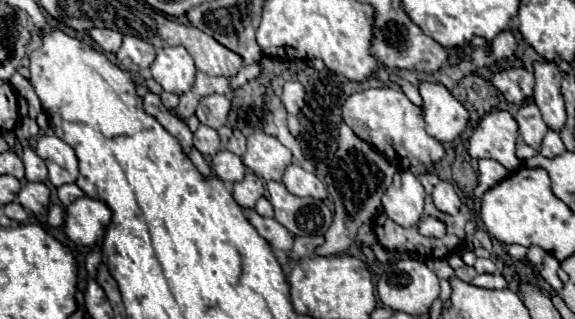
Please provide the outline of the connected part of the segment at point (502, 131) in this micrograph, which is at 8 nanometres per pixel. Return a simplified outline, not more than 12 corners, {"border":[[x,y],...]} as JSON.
{"border":[[492,110],[474,128],[468,154],[516,170],[516,120]]}

